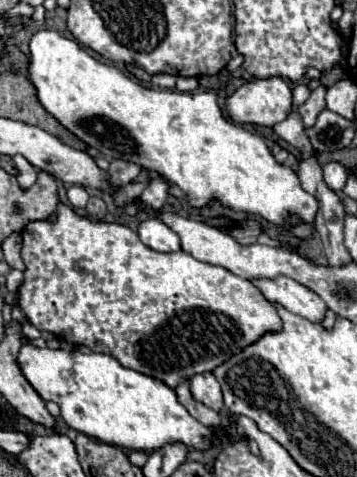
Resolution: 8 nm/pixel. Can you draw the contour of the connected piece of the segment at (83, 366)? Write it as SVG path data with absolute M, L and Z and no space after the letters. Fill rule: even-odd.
M23 344L19 366L43 400L53 400L61 406L61 416L71 428L105 444L155 452L177 442L189 450L207 452L221 442L221 426L211 428L195 420L177 400L173 388L161 380L123 368L109 354L49 350Z

